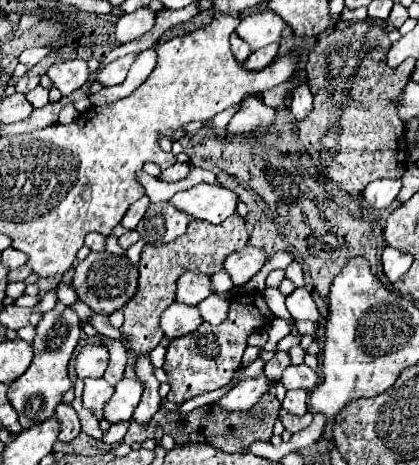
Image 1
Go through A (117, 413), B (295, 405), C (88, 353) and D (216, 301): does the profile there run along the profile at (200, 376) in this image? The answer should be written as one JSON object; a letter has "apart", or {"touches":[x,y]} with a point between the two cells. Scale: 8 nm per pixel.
{"A":"apart","B":"apart","C":"apart","D":{"touches":[225,318]}}

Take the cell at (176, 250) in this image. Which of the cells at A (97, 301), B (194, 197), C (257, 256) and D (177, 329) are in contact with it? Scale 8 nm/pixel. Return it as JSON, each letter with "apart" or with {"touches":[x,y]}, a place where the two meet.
{"A":{"touches":[136,287]},"B":{"touches":[213,223]},"C":{"touches":[232,253]},"D":{"touches":[160,320]}}

